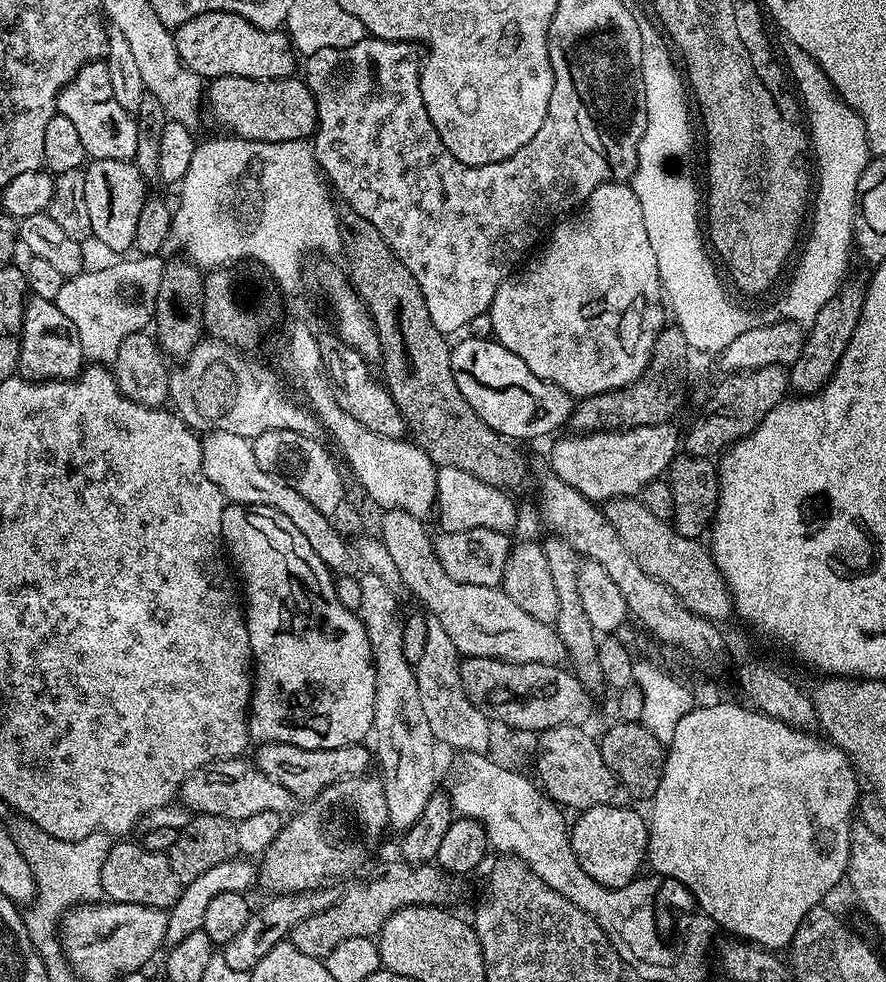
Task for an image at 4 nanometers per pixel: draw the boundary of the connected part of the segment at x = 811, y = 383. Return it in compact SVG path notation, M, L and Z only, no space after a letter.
M851 282L845 283L835 298L818 314L818 318L810 326L810 331L805 335L800 359L791 365L788 373L788 382L793 393L811 394L825 388L838 362L842 362L846 346L850 346L850 338L858 326L863 309L864 288Z

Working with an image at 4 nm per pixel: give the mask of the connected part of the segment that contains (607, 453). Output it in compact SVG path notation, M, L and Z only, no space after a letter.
M666 422L654 426L600 429L597 432L567 434L550 450L551 473L574 486L592 503L602 504L614 497L639 495L648 483L661 479L676 459L682 434Z

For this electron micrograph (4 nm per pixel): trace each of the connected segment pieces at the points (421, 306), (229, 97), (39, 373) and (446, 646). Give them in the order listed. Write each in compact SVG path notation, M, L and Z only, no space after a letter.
M347 206L341 207L339 213L340 252L348 263L346 272L372 316L380 343L379 363L384 364L383 379L398 410L404 415L407 431L416 435L413 436L415 443L440 468L466 470L495 488L513 490L522 487L528 480L528 466L523 454L508 437L499 436L486 426L486 422L478 418L474 406L462 398L462 390L458 390L450 366L449 337L430 322L430 310L426 310L426 298L422 298L414 274L402 266L386 238L382 238L362 214Z
M213 76L206 88L206 108L208 112L212 111L213 118L224 127L225 133L241 140L308 140L316 130L316 103L307 83L300 78L255 80Z
M32 296L24 306L24 325L20 327L19 371L29 380L73 380L85 367L86 359L73 322L62 314L54 300Z
M429 615L427 621L428 650L414 665L418 694L422 698L422 711L426 713L426 722L430 722L434 738L443 747L445 744L448 748L456 748L457 753L487 753L494 728L488 717L482 714L482 710L478 710L474 702L470 702L466 686L462 686L461 654L454 646L454 642L450 642L450 634L446 634L446 629L442 622L438 622L438 618Z

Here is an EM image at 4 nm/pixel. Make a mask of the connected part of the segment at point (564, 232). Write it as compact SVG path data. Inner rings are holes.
M613 182L598 186L594 194L590 194L587 204L563 217L551 229L550 235L543 241L539 251L527 262L521 263L512 275L507 276L502 286L498 286L498 294L494 294L494 302L490 309L493 320L492 336L499 340L502 346L506 346L506 350L518 354L518 358L522 358L522 362L526 362L526 366L530 366L530 370L538 374L538 378L566 390L573 398L596 396L600 392L613 392L633 384L647 370L652 360L654 342L666 326L664 312L666 316L666 300L662 295L658 258L654 258L654 249L650 247L650 238L646 235L646 222L642 222L642 206L638 202L638 194L634 194L632 185L628 182Z

